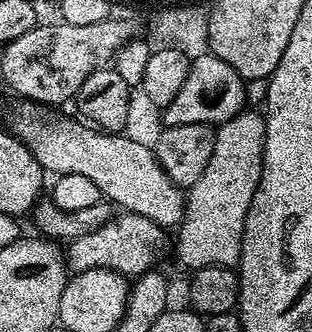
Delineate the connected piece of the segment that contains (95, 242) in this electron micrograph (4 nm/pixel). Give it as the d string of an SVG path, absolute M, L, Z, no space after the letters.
M119 211L106 225L65 245L66 266L71 273L107 268L127 278L137 278L157 265L154 263L162 252L162 236L164 229L156 222L140 214Z

